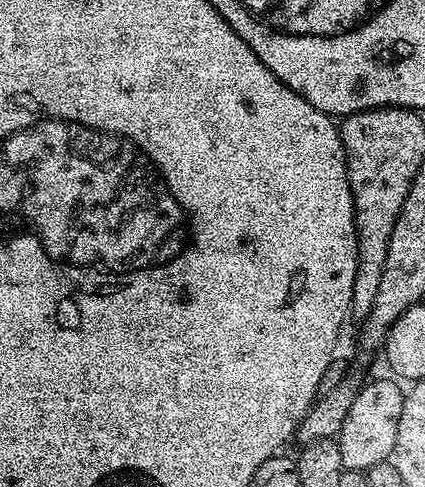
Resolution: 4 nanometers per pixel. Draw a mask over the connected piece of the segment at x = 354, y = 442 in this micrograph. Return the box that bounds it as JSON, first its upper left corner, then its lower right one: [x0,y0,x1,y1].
[335,380,406,471]

